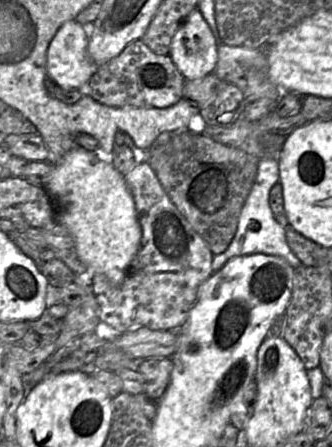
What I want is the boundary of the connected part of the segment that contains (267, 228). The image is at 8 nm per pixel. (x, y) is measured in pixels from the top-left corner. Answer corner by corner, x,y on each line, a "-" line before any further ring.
278,158
260,159
255,183
241,211
236,234
228,248
212,260
212,271
220,270
230,259
251,254
266,254
284,258
294,269
303,265
289,247
285,228
279,224
271,210
269,195
272,187
280,180

